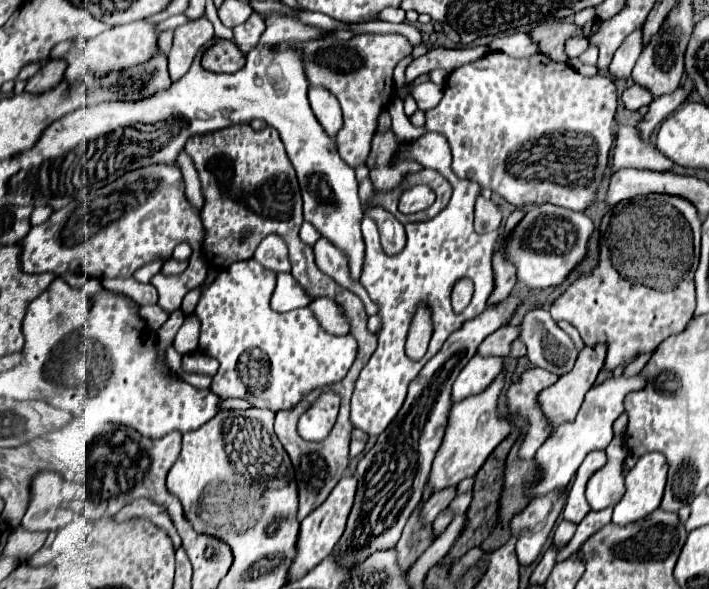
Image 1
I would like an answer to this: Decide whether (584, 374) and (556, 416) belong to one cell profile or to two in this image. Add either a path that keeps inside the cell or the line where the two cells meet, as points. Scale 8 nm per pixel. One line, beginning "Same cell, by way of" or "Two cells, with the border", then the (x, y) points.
Same cell, by way of (573, 395)

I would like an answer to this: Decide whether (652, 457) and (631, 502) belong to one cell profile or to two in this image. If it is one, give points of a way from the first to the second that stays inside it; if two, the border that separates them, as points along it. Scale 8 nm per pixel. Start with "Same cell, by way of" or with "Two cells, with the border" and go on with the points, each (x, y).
Same cell, by way of (645, 462)

